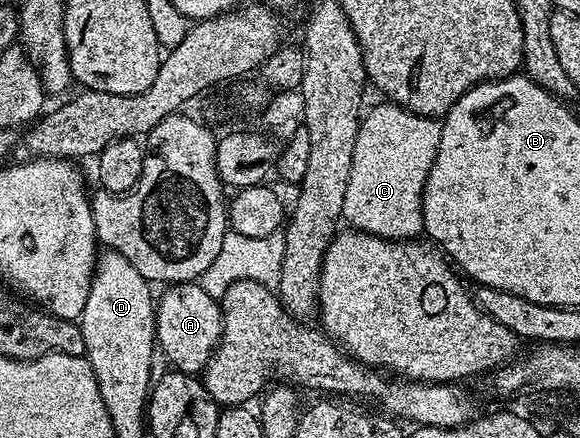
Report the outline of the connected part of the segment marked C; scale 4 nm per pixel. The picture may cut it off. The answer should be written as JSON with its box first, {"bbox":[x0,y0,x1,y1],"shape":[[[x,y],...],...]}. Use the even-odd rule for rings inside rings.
{"bbox":[342,101,441,241],"shape":[[[381,101],[362,116],[344,193],[342,218],[354,230],[407,241],[422,234],[422,193],[438,152],[441,123]]]}

